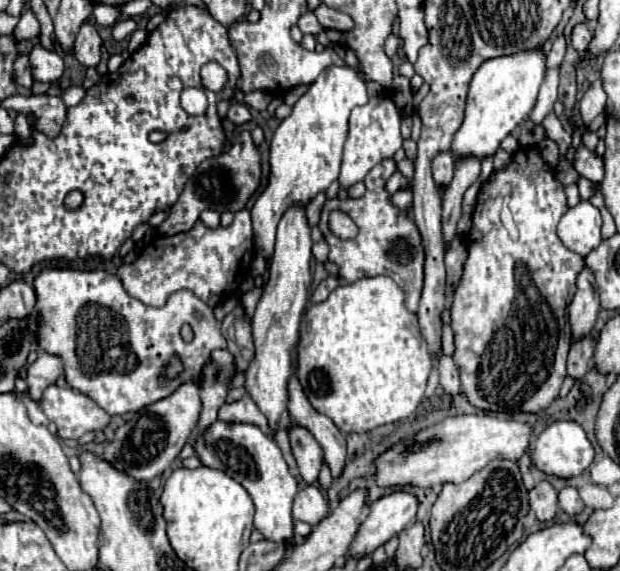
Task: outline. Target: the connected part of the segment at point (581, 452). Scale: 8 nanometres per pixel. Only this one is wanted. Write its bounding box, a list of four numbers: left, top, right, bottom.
[533,421,595,477]

